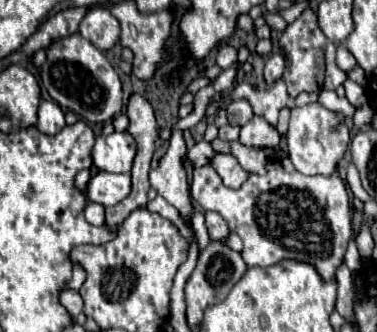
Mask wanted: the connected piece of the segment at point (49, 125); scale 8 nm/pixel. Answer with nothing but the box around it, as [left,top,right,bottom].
[37,100,65,134]

